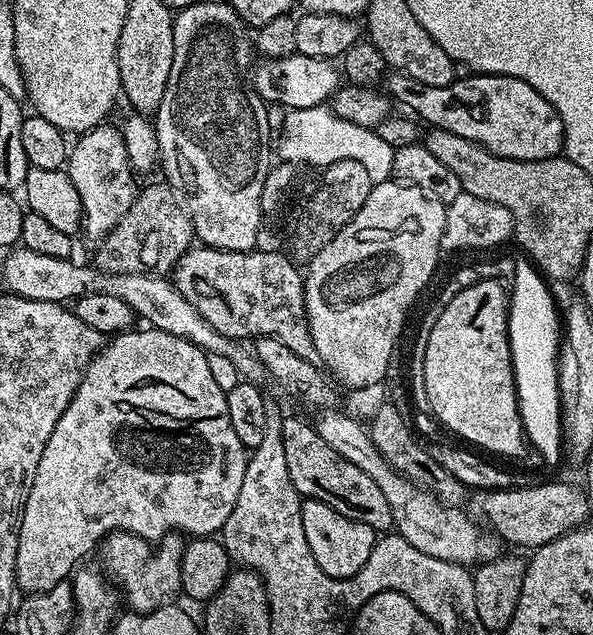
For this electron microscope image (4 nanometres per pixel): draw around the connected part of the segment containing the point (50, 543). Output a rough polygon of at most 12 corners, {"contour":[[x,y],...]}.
{"contour":[[105,342],[42,451],[16,587],[212,537],[249,452],[208,355]]}

